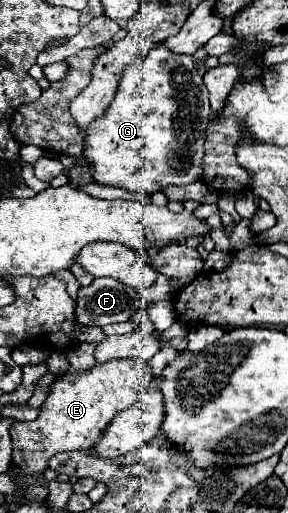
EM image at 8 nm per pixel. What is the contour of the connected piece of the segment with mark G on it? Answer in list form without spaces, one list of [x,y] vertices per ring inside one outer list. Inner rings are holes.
[[[161,42],[161,46],[155,46],[145,58],[141,58],[141,62],[125,68],[119,90],[113,102],[107,106],[105,116],[97,122],[91,122],[85,132],[83,154],[93,164],[93,180],[103,186],[119,186],[147,196],[159,192],[169,184],[185,186],[189,182],[195,182],[201,174],[201,160],[205,154],[203,134],[209,118],[209,92],[197,72],[193,56],[173,54],[165,46],[165,42]]]

